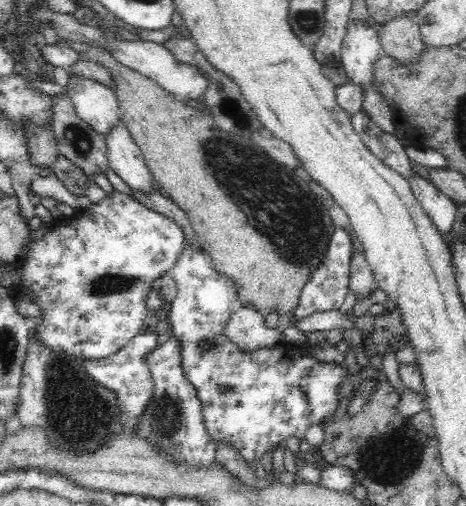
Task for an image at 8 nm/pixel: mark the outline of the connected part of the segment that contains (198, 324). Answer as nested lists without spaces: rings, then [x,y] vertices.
[[[187,246],[182,251],[182,254],[178,257],[177,263],[170,270],[170,275],[175,280],[177,284],[177,295],[175,299],[171,302],[169,306],[169,319],[170,319],[170,328],[171,333],[174,335],[174,339],[178,341],[179,349],[181,352],[182,361],[182,375],[184,378],[194,387],[194,391],[198,393],[198,399],[200,399],[200,404],[202,405],[202,423],[206,427],[206,435],[210,437],[210,441],[214,445],[230,445],[234,449],[238,450],[238,454],[242,455],[242,459],[254,468],[256,463],[260,463],[262,457],[268,452],[272,451],[274,446],[278,446],[280,442],[286,441],[288,438],[296,438],[300,442],[305,439],[305,435],[309,428],[313,424],[320,425],[323,428],[323,424],[328,420],[334,417],[335,412],[338,408],[342,408],[340,404],[340,392],[338,392],[338,387],[341,385],[341,382],[349,375],[348,369],[344,364],[338,364],[334,362],[327,362],[324,360],[318,360],[310,355],[305,354],[306,345],[296,345],[296,344],[286,344],[285,342],[278,342],[277,346],[274,346],[271,350],[267,347],[258,348],[252,351],[242,351],[234,344],[225,334],[225,326],[229,321],[229,318],[232,316],[232,306],[233,302],[237,298],[237,289],[232,279],[226,279],[225,275],[216,272],[212,268],[211,261],[209,256],[204,252],[194,249],[194,247]]]

